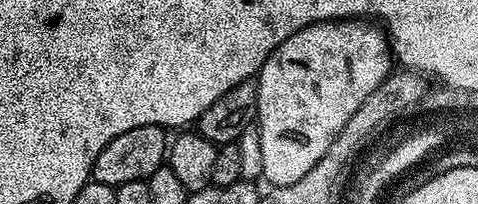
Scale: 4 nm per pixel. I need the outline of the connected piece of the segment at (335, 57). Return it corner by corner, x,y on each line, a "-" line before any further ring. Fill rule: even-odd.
336,19
328,23
314,23
292,33
264,61
256,76
258,85
258,132
260,153
264,153
262,179
267,184
283,187
292,185
328,153
328,145
348,125
348,117
368,101
372,89
386,80
392,71
390,44
381,28
370,21

